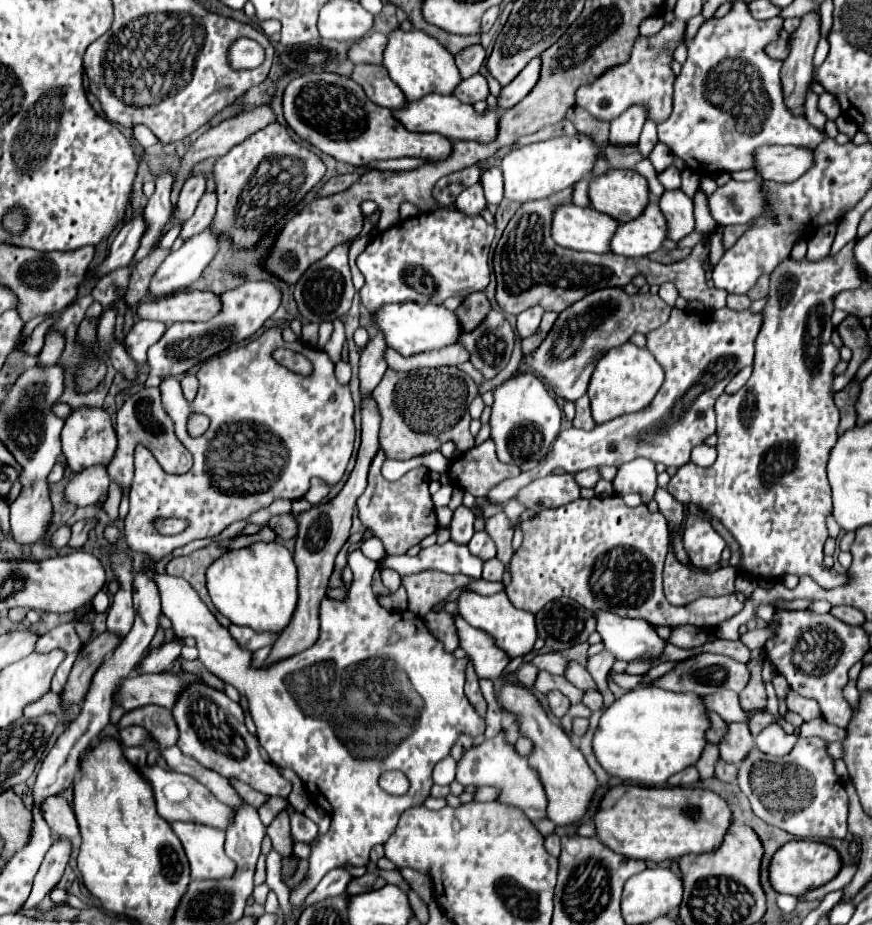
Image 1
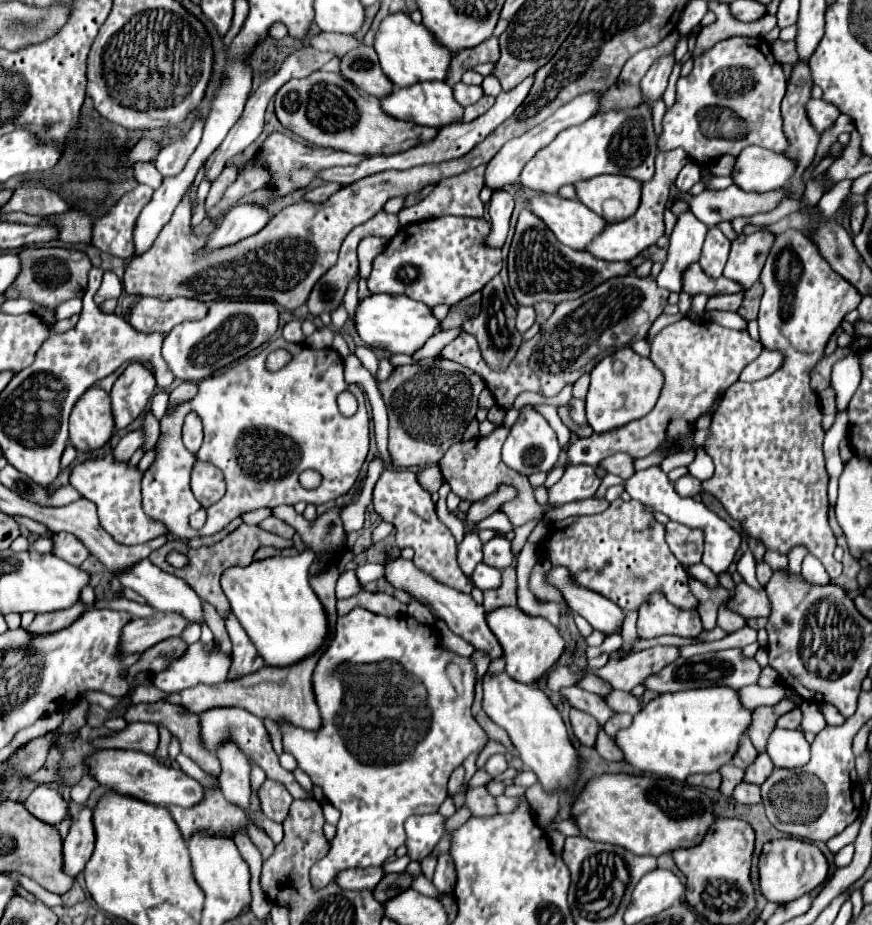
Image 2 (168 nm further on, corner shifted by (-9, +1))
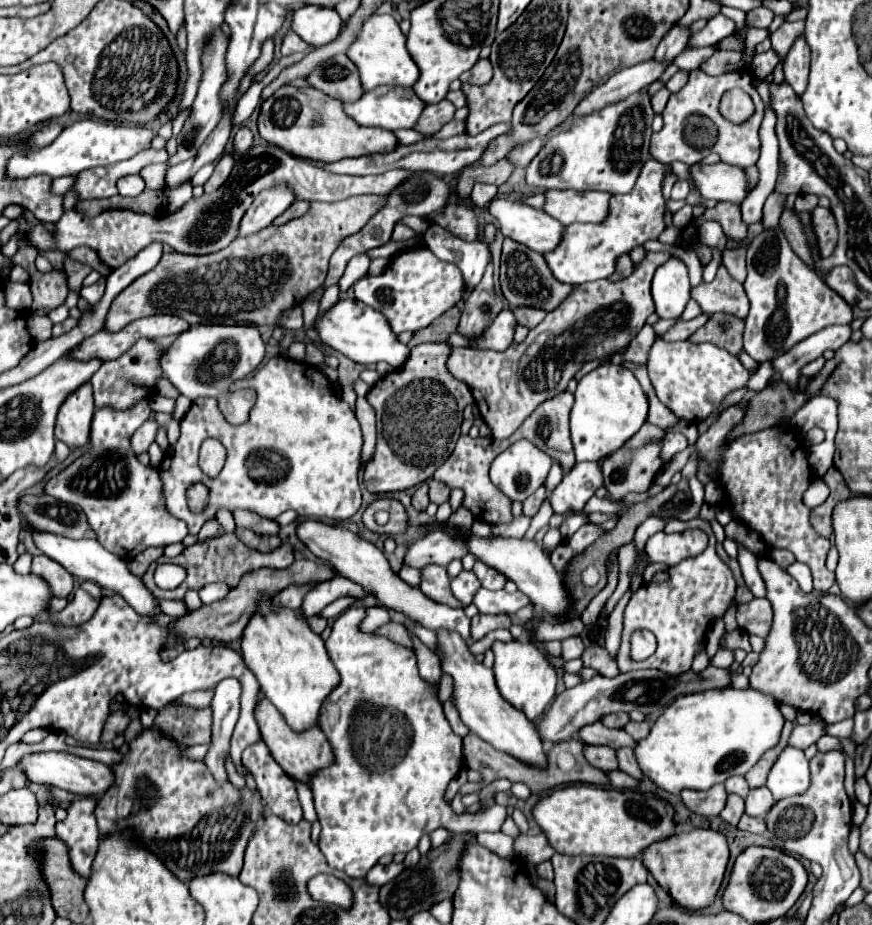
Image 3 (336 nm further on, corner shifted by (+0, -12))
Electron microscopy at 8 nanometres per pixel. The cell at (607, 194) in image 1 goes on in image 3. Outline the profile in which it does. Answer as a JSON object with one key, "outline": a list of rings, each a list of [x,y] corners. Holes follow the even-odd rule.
{"outline":[[[547,191],[545,211],[561,221],[563,225],[571,223],[603,223],[607,219],[611,195],[605,191]]]}

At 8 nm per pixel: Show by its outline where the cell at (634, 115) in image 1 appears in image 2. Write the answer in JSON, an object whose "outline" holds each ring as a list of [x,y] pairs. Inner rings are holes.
{"outline":[[[664,54],[660,58],[656,58],[656,62],[650,66],[650,70],[646,72],[646,76],[640,82],[642,94],[646,96],[646,104],[652,104],[654,98],[660,98],[662,92],[668,86],[668,76],[674,68],[674,54]]]}

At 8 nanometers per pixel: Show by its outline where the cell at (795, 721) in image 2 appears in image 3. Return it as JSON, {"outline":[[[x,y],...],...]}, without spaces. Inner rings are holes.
{"outline":[[[821,723],[795,725],[795,727],[793,727],[793,733],[791,733],[791,737],[789,737],[789,745],[797,747],[797,749],[807,749],[807,747],[813,745],[821,735],[823,735]]]}

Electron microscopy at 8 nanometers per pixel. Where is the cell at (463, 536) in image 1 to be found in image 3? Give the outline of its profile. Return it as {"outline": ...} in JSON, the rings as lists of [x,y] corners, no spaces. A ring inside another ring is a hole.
{"outline":[[[461,571],[457,577],[451,579],[451,591],[463,605],[469,605],[473,601],[473,595],[479,587],[481,583],[473,571]]]}

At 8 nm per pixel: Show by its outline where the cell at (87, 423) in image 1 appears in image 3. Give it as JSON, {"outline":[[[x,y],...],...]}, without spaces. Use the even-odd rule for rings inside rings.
{"outline":[[[85,383],[67,397],[67,401],[61,405],[57,423],[55,423],[55,437],[69,445],[71,449],[85,447],[91,439],[91,419],[95,413],[93,405],[93,391],[91,383]]]}

